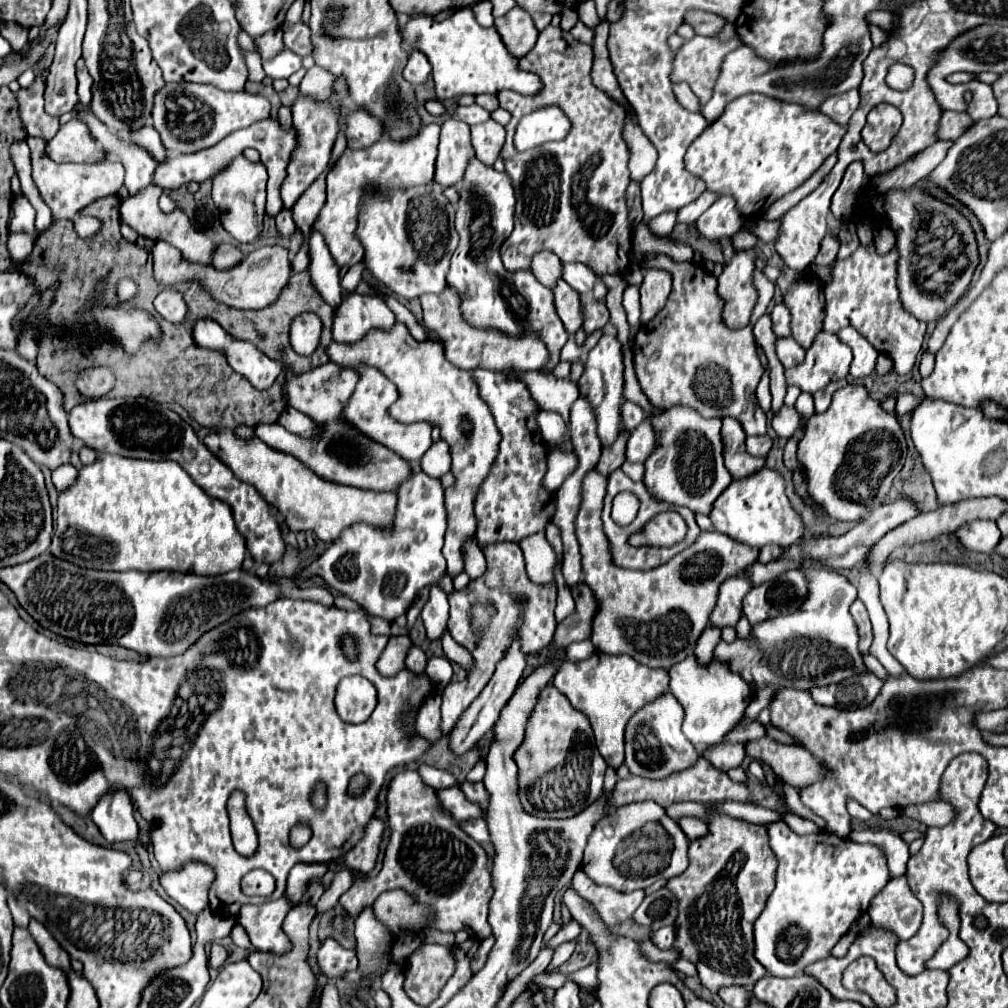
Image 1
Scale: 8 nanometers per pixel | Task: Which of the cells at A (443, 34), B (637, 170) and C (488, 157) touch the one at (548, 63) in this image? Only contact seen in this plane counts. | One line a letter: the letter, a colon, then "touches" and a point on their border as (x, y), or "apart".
A: touches (520, 92)
B: touches (628, 147)
C: touches (504, 140)

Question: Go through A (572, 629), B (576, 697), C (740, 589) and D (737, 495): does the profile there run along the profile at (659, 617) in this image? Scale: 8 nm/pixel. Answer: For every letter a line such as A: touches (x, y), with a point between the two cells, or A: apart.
A: touches (598, 605)
B: touches (632, 658)
C: touches (718, 593)
D: touches (735, 539)

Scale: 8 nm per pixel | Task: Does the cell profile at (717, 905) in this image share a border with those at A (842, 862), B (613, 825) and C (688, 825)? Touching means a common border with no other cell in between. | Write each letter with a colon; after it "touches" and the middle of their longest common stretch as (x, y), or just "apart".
A: touches (766, 901)
B: touches (687, 865)
C: touches (705, 835)

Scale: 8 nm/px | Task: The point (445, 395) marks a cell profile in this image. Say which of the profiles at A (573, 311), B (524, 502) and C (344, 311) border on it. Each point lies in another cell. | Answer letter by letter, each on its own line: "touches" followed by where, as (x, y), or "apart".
A: apart
B: touches (498, 449)
C: touches (364, 334)

